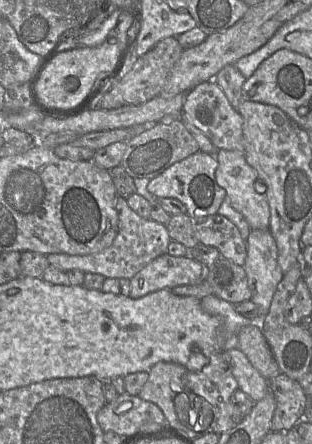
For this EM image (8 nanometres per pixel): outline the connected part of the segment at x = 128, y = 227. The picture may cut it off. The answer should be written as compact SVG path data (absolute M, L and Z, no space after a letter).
M125 198L115 199L115 209L118 213L118 232L113 243L106 249L89 255L48 254L49 265L64 272L78 269L84 273L97 273L105 278L133 278L140 270L155 258L166 254L171 238L164 224L151 219L144 219L135 213Z

